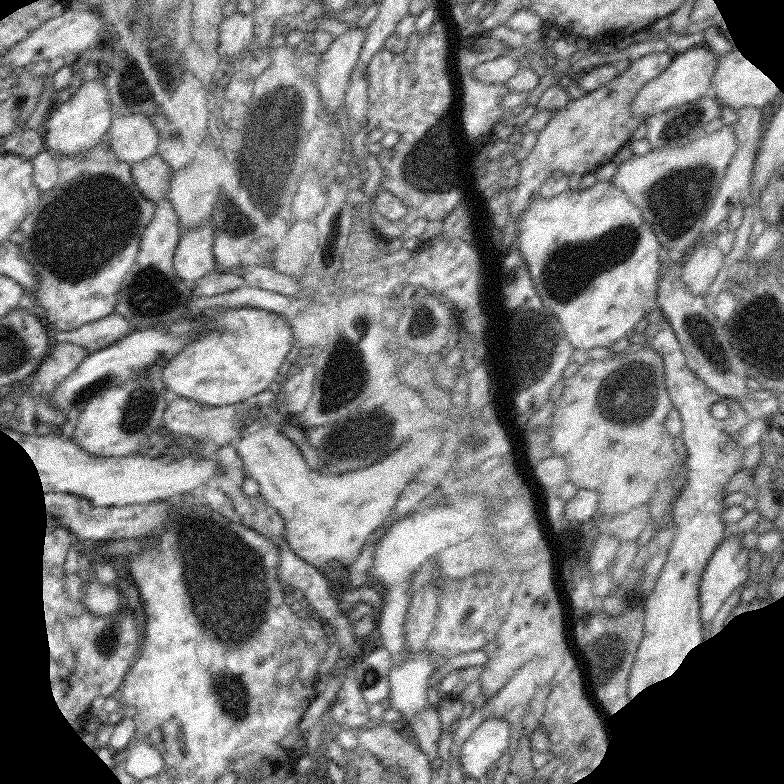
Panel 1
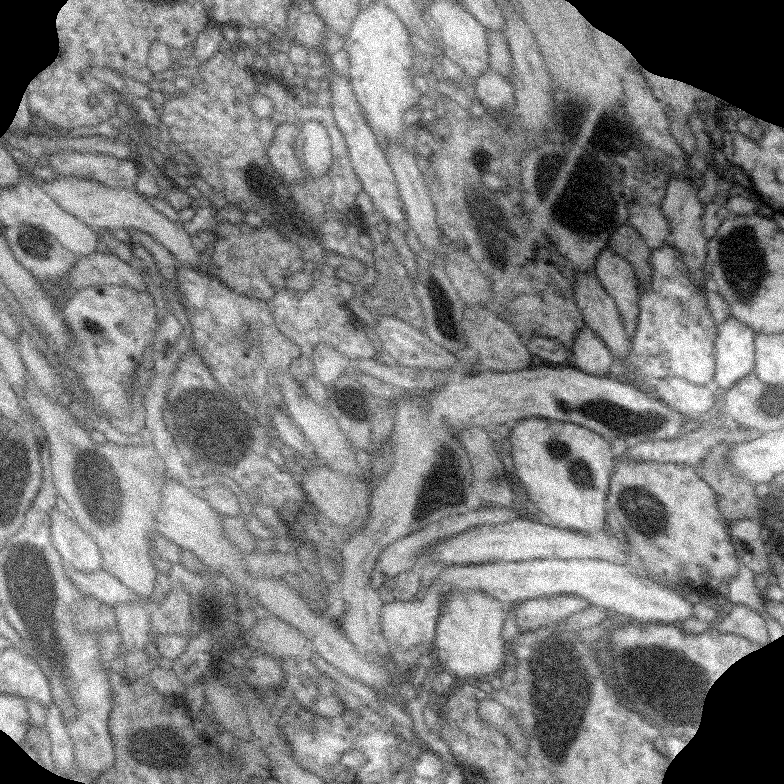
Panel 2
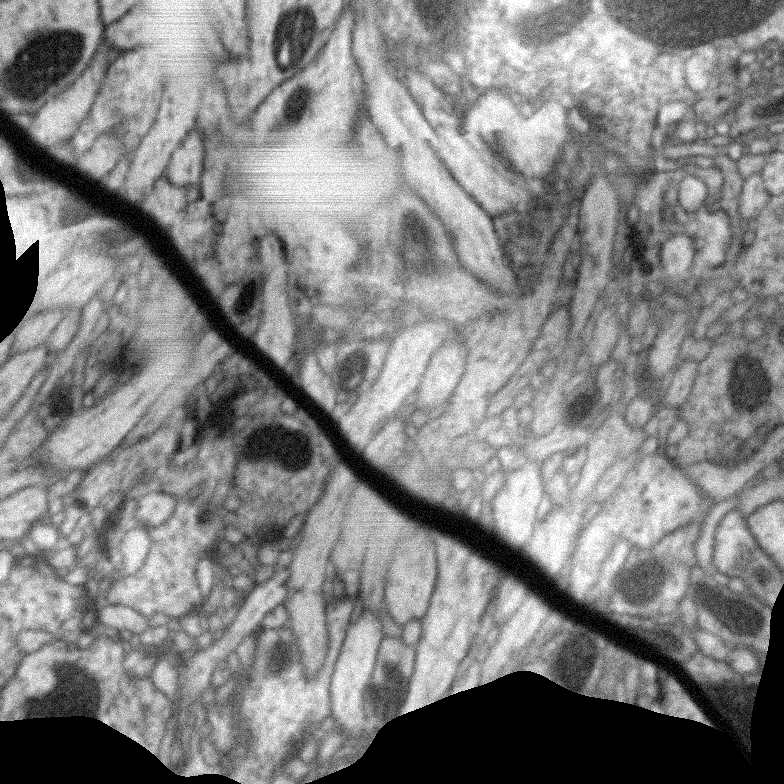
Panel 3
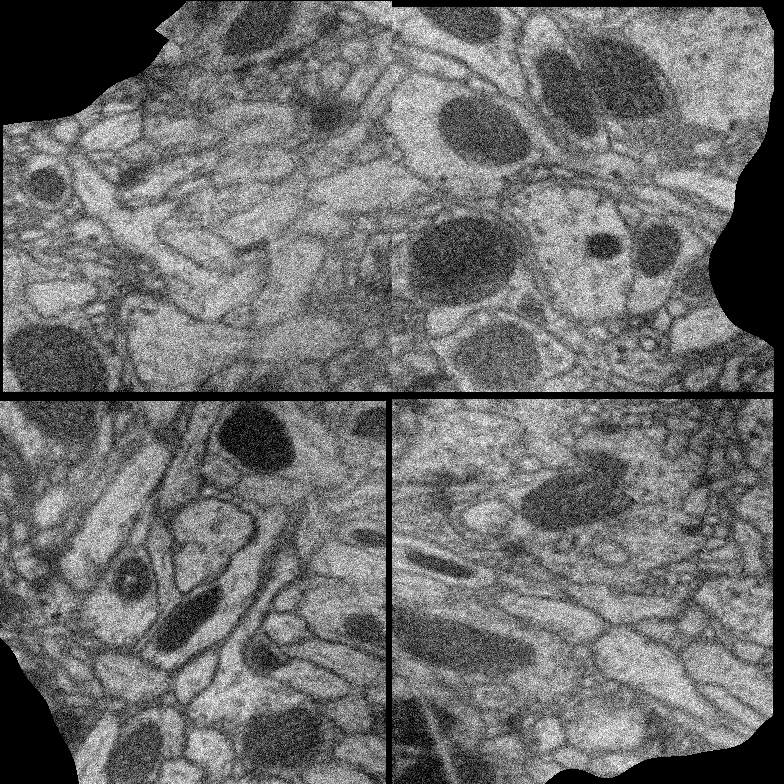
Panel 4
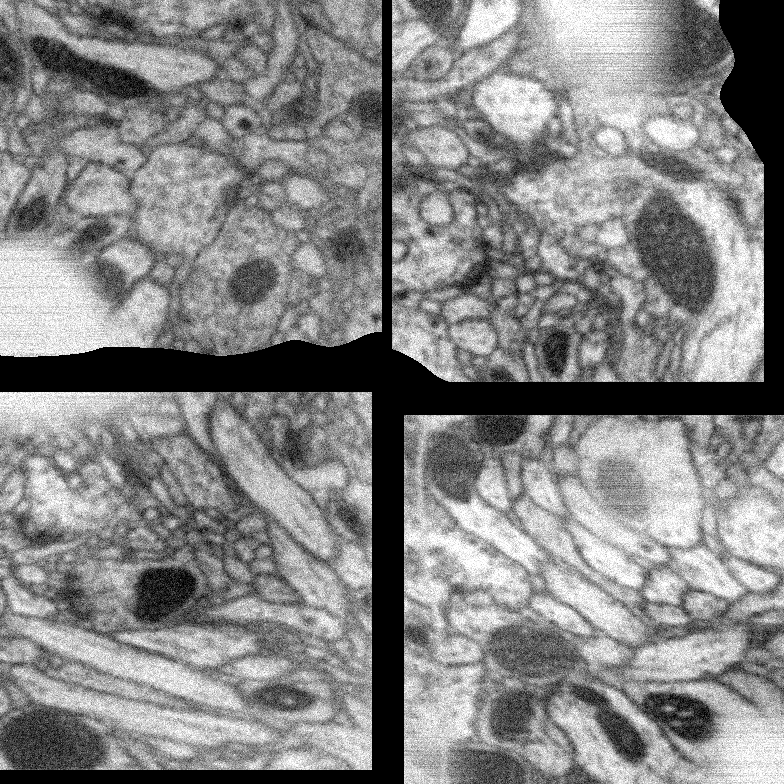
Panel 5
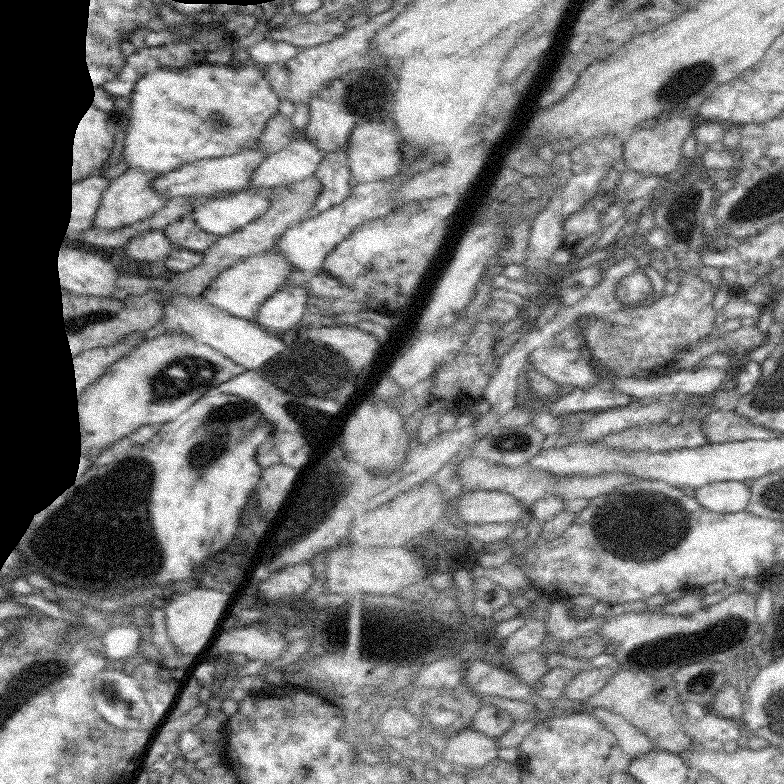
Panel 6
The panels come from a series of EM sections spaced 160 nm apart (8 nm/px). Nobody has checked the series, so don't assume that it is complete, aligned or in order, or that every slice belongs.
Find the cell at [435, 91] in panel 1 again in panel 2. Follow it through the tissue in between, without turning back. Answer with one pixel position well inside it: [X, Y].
[212, 124]

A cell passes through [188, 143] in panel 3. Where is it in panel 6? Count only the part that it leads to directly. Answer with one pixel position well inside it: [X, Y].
[277, 313]

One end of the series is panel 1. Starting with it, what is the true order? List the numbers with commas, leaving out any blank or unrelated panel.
1, 4, 2, 3, 5, 6

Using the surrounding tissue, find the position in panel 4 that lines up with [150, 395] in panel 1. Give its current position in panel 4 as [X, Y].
[167, 594]

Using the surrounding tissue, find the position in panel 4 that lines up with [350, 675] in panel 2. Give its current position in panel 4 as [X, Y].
[215, 227]

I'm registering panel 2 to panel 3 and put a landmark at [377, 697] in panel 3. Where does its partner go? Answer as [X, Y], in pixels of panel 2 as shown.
[33, 241]

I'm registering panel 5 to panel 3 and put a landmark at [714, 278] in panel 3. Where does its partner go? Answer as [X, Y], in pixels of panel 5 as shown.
[373, 246]

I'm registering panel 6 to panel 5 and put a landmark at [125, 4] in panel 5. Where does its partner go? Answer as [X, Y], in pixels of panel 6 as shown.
[660, 574]

